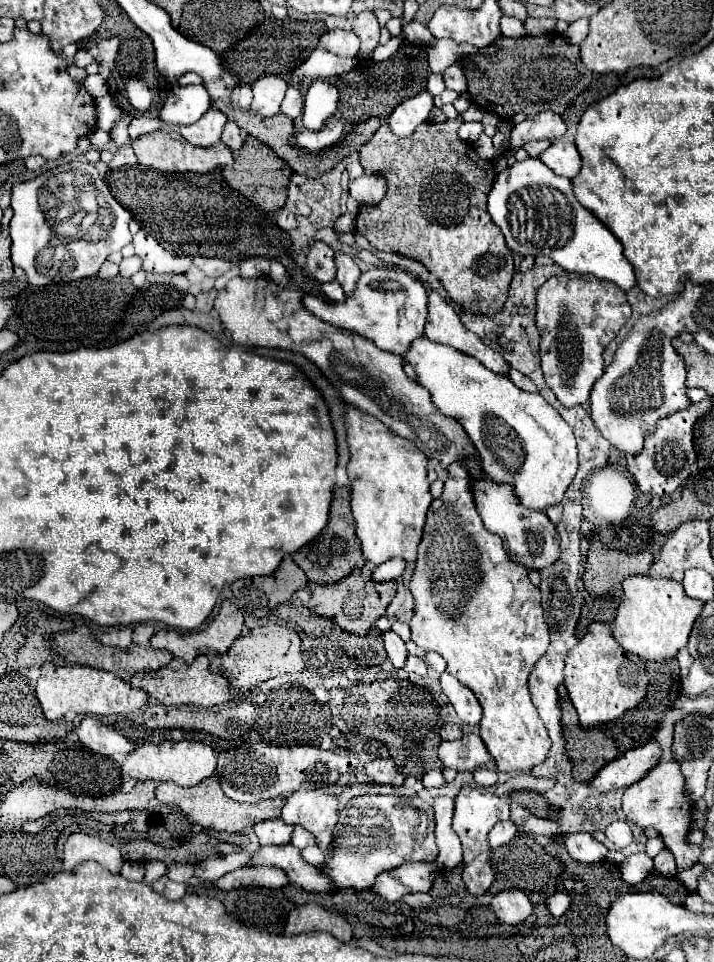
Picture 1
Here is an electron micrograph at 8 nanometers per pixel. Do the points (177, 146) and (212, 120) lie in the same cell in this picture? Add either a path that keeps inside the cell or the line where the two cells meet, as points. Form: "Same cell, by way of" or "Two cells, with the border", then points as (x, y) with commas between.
Two cells, with the border (177, 128), (181, 137), (199, 147), (211, 147), (211, 145), (217, 144), (220, 140)

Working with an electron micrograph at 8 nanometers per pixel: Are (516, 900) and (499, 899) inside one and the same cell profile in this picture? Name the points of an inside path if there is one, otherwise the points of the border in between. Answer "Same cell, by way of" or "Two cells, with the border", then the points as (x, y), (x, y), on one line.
Same cell, by way of (507, 897)

